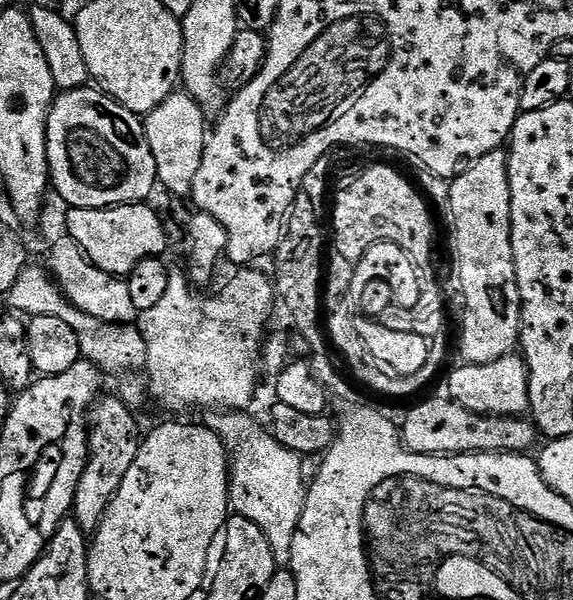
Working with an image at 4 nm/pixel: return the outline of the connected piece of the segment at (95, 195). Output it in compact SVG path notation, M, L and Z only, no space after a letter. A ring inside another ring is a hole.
M96 86L60 93L53 101L47 122L47 158L52 191L58 192L69 208L113 208L116 204L148 201L158 187L157 167L147 142L142 117L136 116Z

